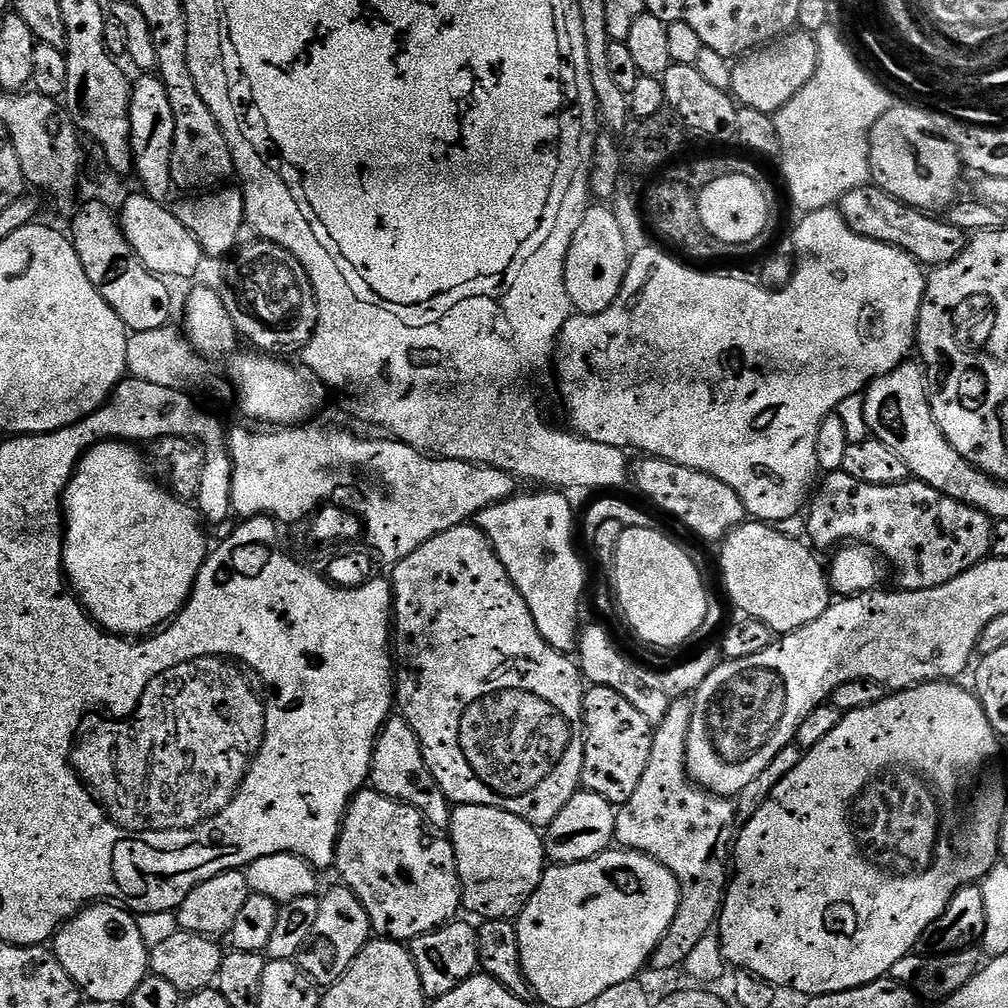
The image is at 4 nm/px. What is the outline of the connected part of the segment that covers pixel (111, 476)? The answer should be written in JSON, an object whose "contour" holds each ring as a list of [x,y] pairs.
{"contour":[[[106,440],[84,455],[64,492],[64,574],[84,611],[105,632],[144,638],[165,627],[192,599],[192,588],[210,553],[199,511],[152,480],[137,445]]]}

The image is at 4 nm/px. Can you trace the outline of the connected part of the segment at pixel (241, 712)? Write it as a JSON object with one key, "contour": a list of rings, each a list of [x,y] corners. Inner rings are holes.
{"contour":[[[203,656],[190,662],[182,662],[162,674],[153,676],[142,688],[140,701],[132,712],[129,720],[100,720],[97,724],[85,723],[77,732],[72,745],[72,767],[77,776],[88,785],[105,813],[111,816],[115,823],[127,828],[129,832],[165,832],[166,830],[182,830],[193,828],[211,816],[217,816],[222,809],[232,803],[239,793],[244,781],[244,775],[252,766],[252,761],[260,753],[260,744],[264,740],[265,701],[261,689],[254,679],[253,673],[245,665],[227,656]]]}

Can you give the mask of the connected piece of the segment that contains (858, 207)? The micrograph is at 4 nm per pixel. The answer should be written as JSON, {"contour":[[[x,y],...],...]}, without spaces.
{"contour":[[[875,186],[850,190],[839,200],[838,207],[846,226],[850,226],[854,234],[901,248],[903,252],[910,253],[917,264],[929,269],[949,264],[968,245],[969,237],[961,228],[948,223],[947,219],[940,217],[939,220],[939,215],[904,204]]]}

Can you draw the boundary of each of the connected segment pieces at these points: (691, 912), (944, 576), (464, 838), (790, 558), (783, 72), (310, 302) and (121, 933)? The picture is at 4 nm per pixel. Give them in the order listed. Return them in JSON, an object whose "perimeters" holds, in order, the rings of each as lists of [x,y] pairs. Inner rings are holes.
{"perimeters":[[[[673,698],[670,710],[666,710],[666,718],[655,725],[650,746],[650,762],[646,762],[646,770],[638,787],[625,804],[616,809],[616,838],[619,847],[628,849],[629,852],[641,852],[654,858],[674,878],[678,878],[680,887],[680,905],[674,922],[670,922],[670,930],[662,938],[662,942],[654,950],[650,964],[658,970],[669,968],[679,969],[690,958],[694,945],[706,938],[708,932],[713,931],[717,923],[720,909],[724,906],[724,894],[728,891],[730,883],[730,864],[724,859],[729,859],[730,845],[738,832],[738,808],[729,797],[714,796],[701,788],[688,774],[686,766],[686,738],[690,734],[690,718],[694,718],[694,706],[688,698]]],[[[843,470],[829,472],[819,481],[811,497],[807,516],[807,539],[817,549],[832,550],[841,542],[866,544],[896,567],[904,583],[901,585],[908,590],[950,582],[958,578],[958,574],[989,559],[992,551],[994,524],[988,515],[915,478],[901,484],[874,486],[850,478]]],[[[462,804],[453,807],[450,839],[460,875],[463,907],[484,920],[515,917],[544,876],[543,835],[530,822],[506,810]]],[[[768,522],[739,524],[719,545],[720,572],[737,613],[758,618],[773,634],[783,634],[822,618],[834,602],[834,592],[817,553],[803,539],[795,540],[776,528]]],[[[793,30],[737,59],[732,64],[731,95],[741,105],[774,114],[816,72],[818,66],[818,46],[815,35],[803,30]]],[[[262,239],[243,245],[231,260],[228,288],[236,299],[231,301],[230,308],[237,333],[243,339],[245,336],[253,349],[276,358],[287,357],[287,352],[299,353],[307,347],[315,334],[319,314],[312,278],[302,262],[281,244]]],[[[92,902],[77,916],[65,922],[54,937],[58,962],[66,966],[66,974],[82,989],[83,995],[100,1004],[124,1004],[149,975],[148,953],[136,916],[116,902]]]]}

